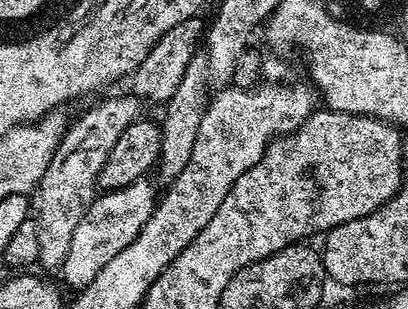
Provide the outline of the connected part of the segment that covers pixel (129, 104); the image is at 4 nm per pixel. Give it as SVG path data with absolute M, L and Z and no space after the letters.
M135 97L108 98L92 106L76 123L69 125L58 144L34 194L34 221L38 228L39 269L63 271L64 261L70 253L70 239L74 228L86 216L90 204L98 197L100 173L114 149L114 143L132 122L141 117L141 103Z

